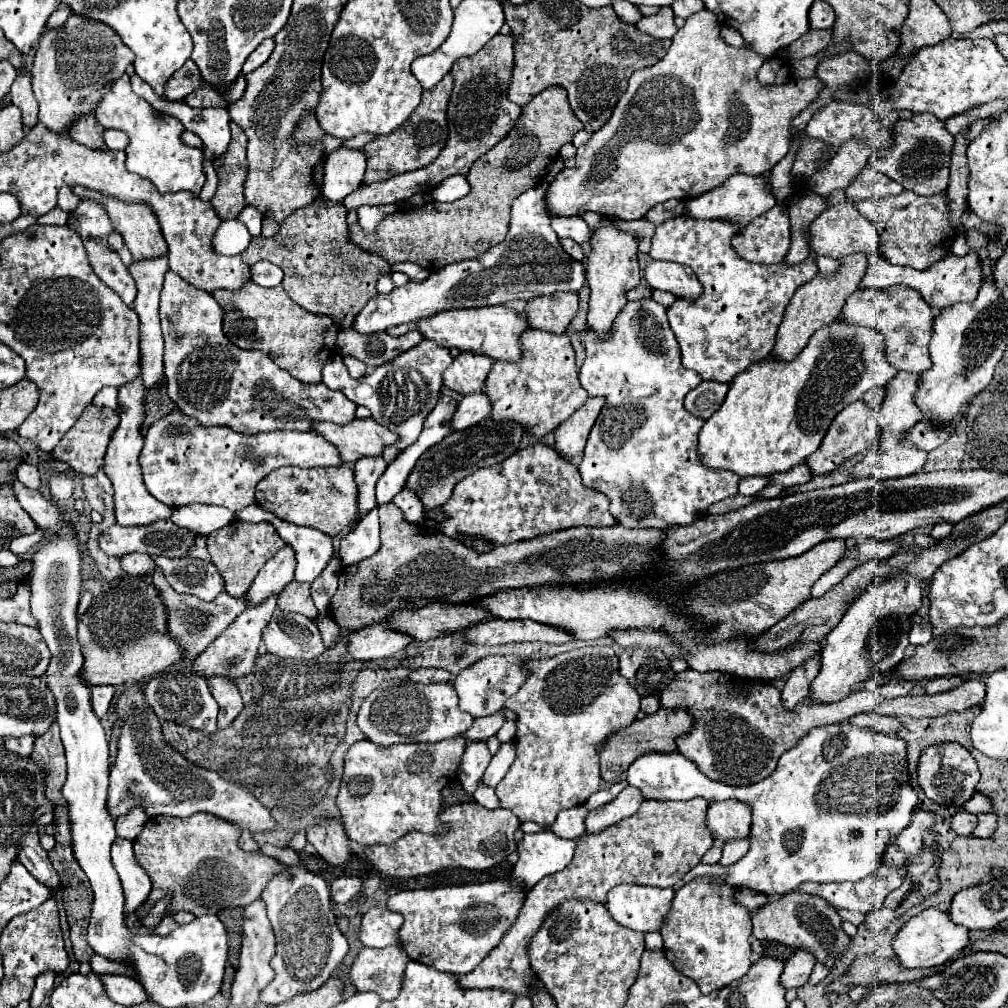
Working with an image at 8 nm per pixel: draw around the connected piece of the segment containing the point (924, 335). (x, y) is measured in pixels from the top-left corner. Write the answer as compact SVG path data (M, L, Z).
M894 285L890 289L858 289L846 299L842 317L848 323L866 325L880 331L886 341L886 359L898 371L922 373L926 367L930 367L928 343L930 321L934 319L934 313L916 289L906 285Z

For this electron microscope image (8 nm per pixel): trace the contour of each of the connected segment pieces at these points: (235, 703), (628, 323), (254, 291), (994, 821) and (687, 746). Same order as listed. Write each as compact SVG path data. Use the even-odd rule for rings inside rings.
M208 679L208 687L212 697L218 701L220 705L220 713L218 713L218 729L224 729L226 725L230 725L236 715L242 711L242 697L240 691L234 683L230 683L230 679Z
M652 297L630 301L614 321L610 339L598 339L592 331L586 333L586 361L580 369L580 383L588 395L604 395L606 403L590 431L584 459L580 463L582 483L608 495L610 513L624 527L656 527L688 525L706 515L708 505L738 493L738 475L732 471L710 471L698 461L698 433L702 419L684 409L684 397L698 387L702 379L696 371L684 369L680 363L680 347L668 325L666 307Z
M248 281L238 293L216 291L216 301L224 309L224 333L240 349L260 349L270 359L292 373L304 383L320 383L322 367L326 359L334 355L336 337L340 327L328 315L316 315L300 305L296 305L286 291L278 285L272 289L262 289L256 283ZM232 303L236 309L232 309Z
M982 813L982 815L978 815L978 827L974 829L974 835L982 837L982 839L990 837L992 831L996 829L996 825L998 825L998 817L994 813Z
M690 667L676 673L674 683L666 685L660 693L660 705L664 709L686 709L692 717L692 727L686 735L676 739L676 747L682 755L692 759L704 775L728 785L750 785L766 779L780 759L780 755L792 749L812 727L824 727L832 723L848 721L850 717L866 711L880 715L908 715L930 717L950 711L964 711L984 701L986 685L982 679L970 679L964 685L940 693L940 695L906 695L898 699L882 699L876 691L860 689L842 701L828 705L800 703L794 711L786 711L780 701L780 689L772 683L760 683L742 679L720 671L692 671Z

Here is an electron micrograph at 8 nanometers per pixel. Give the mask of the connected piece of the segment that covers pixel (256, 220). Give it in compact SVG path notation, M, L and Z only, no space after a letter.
M246 205L246 207L242 209L242 213L238 215L238 219L248 227L248 231L250 231L250 235L252 235L252 237L260 235L260 227L262 227L262 213L258 213L258 211L256 211L256 207Z

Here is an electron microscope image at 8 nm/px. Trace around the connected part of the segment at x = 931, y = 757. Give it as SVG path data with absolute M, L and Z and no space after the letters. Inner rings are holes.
M942 743L928 747L918 761L918 785L924 789L926 797L944 807L962 807L976 791L980 771L972 753L958 743Z

